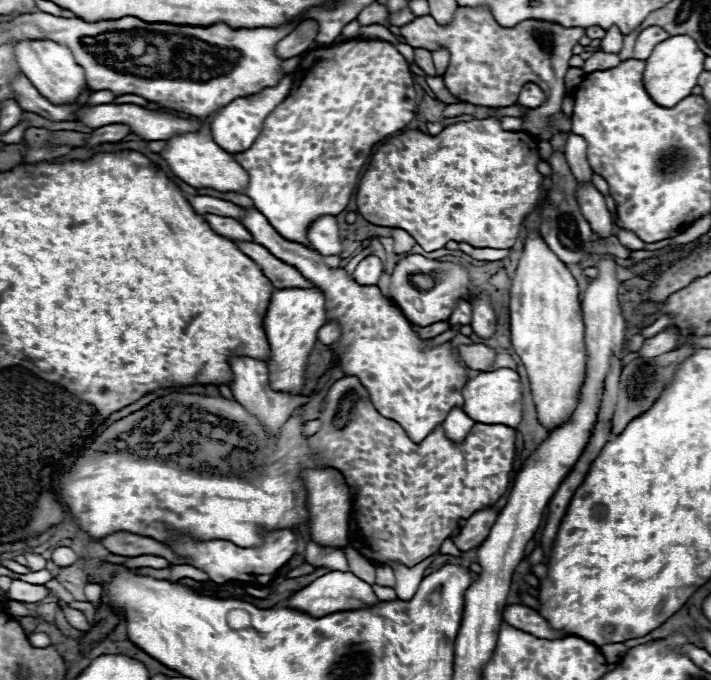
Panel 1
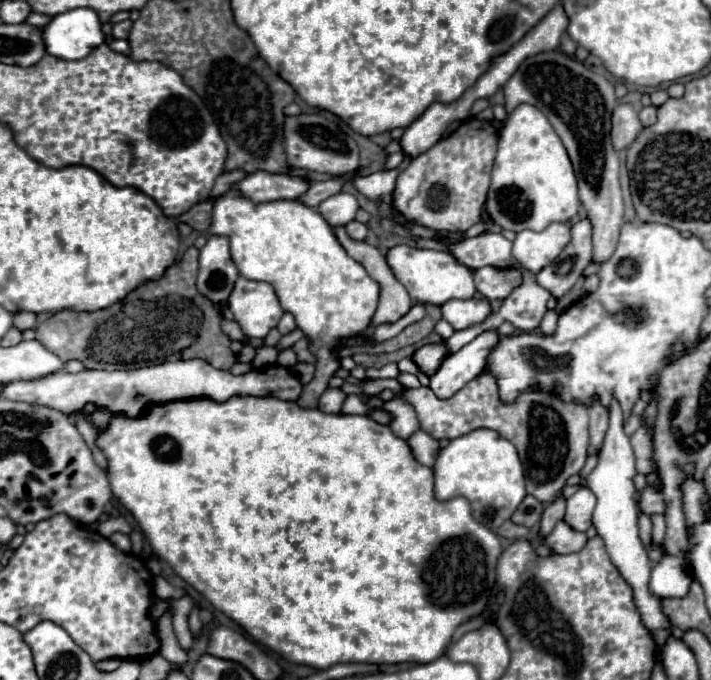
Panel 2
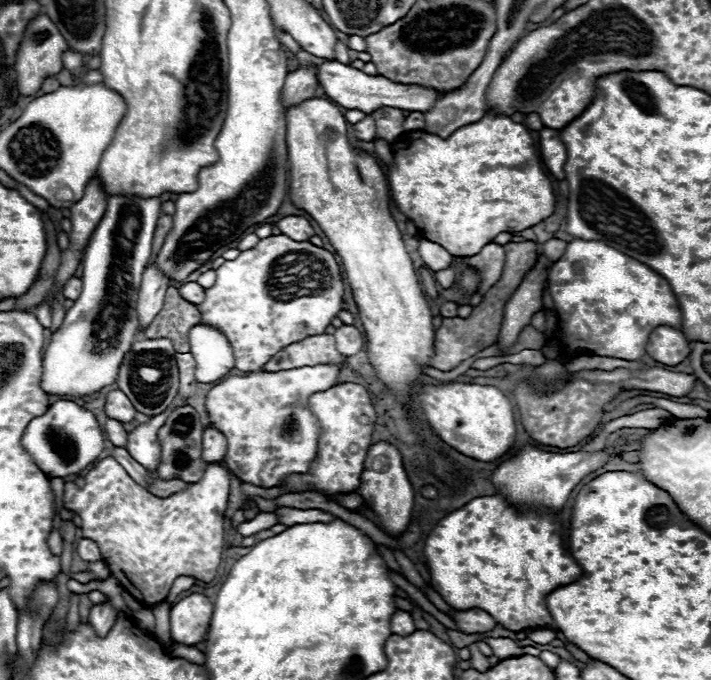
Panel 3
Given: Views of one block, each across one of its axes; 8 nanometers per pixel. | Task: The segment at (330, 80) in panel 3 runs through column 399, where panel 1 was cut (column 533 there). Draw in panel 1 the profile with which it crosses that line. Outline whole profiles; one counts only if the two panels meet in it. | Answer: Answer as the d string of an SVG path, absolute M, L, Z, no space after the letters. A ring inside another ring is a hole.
M528 82L528 84L522 88L522 92L520 92L518 104L520 104L520 106L526 106L526 108L538 108L544 100L546 100L544 92L542 92L538 86L534 86L532 82Z

